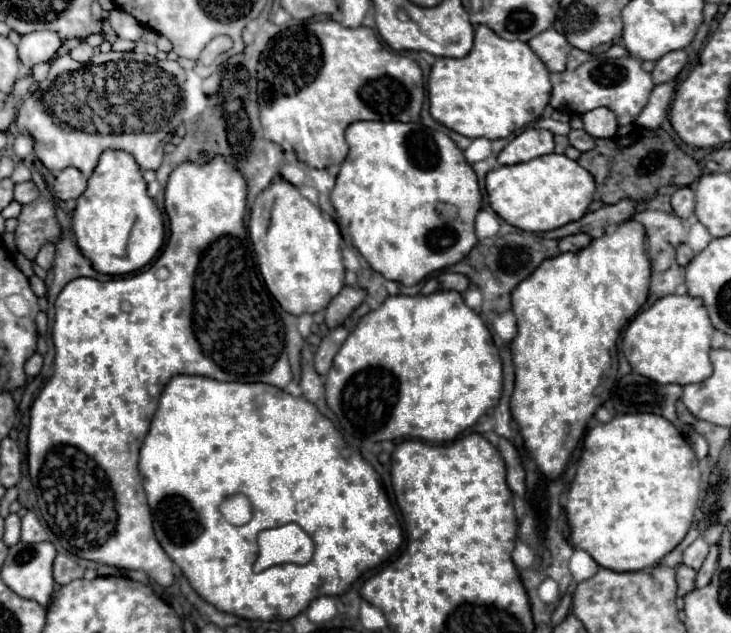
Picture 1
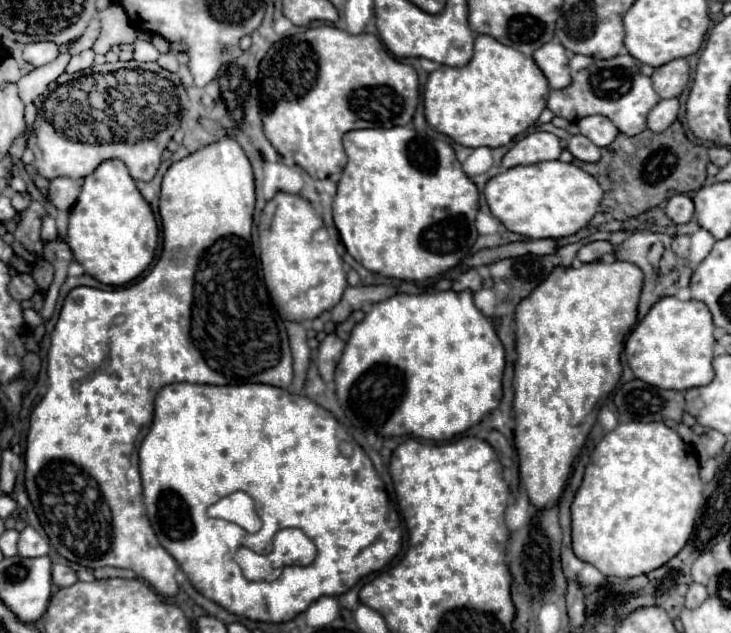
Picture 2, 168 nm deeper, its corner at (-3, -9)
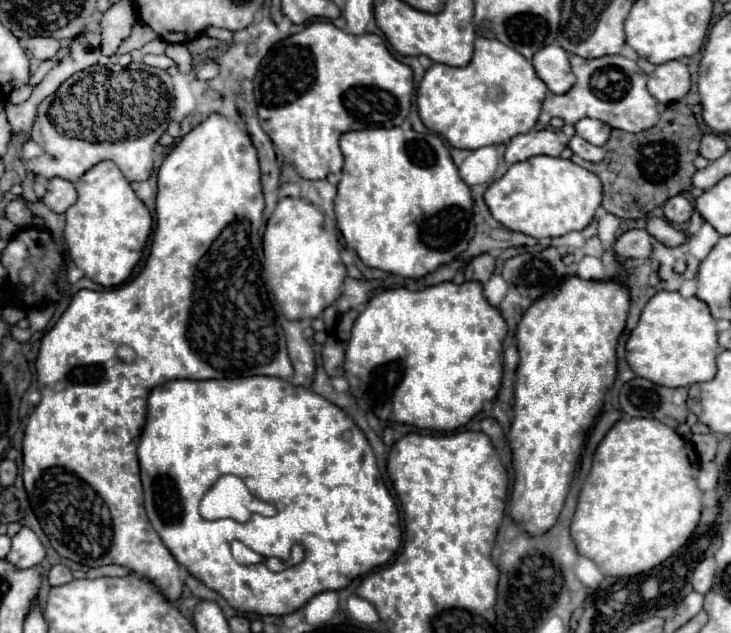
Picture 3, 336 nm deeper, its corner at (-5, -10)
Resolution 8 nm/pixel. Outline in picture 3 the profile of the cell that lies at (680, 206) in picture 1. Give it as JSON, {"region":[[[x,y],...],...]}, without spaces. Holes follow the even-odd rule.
{"region":[[[675,195],[667,199],[667,203],[663,205],[663,215],[669,223],[685,223],[689,221],[691,213],[693,213],[693,205],[683,195]]]}

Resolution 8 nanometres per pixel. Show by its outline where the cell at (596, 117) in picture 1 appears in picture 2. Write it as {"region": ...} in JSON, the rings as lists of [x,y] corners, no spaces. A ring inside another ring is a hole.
{"region":[[[587,116],[587,118],[581,118],[577,122],[577,126],[579,126],[581,134],[587,136],[599,148],[609,146],[615,140],[615,136],[619,134],[615,124],[609,118],[605,118],[605,116]]]}

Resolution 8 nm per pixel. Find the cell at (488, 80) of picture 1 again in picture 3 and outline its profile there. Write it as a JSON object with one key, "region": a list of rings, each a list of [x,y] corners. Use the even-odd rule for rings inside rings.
{"region":[[[477,37],[475,53],[467,67],[449,67],[449,65],[433,63],[427,69],[423,81],[419,83],[419,89],[417,89],[417,111],[419,111],[423,125],[427,129],[443,135],[451,147],[479,149],[485,145],[505,143],[513,135],[531,131],[539,119],[545,93],[547,93],[545,83],[535,75],[533,65],[527,59],[523,59],[523,55],[519,55],[515,49],[499,43],[497,39]]]}

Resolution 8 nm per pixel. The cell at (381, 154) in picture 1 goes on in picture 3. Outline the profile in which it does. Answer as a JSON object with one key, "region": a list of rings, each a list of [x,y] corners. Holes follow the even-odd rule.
{"region":[[[379,127],[347,131],[341,135],[341,151],[345,157],[343,177],[335,197],[335,217],[345,243],[361,257],[367,267],[375,267],[393,275],[419,279],[439,265],[461,255],[473,233],[473,199],[467,183],[459,179],[459,171],[449,149],[433,133],[417,133],[403,127]]]}

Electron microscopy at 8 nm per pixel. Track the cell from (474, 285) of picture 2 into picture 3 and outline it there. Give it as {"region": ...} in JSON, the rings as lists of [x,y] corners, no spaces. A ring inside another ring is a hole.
{"region":[[[481,253],[477,257],[473,257],[465,269],[465,279],[467,281],[479,281],[479,283],[487,283],[491,279],[495,271],[495,257],[489,253]]]}

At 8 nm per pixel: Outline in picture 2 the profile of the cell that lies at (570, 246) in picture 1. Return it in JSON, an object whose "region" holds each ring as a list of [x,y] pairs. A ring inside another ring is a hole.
{"region":[[[589,242],[589,244],[579,248],[577,260],[579,262],[593,262],[593,260],[599,260],[599,258],[611,254],[611,252],[613,252],[613,244],[611,242]]]}

